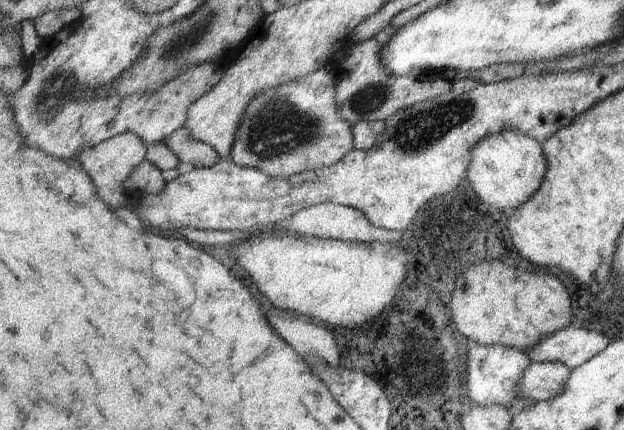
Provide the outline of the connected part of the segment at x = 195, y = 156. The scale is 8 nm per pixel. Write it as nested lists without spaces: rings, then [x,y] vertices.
[[[186,126],[170,134],[164,141],[181,162],[191,163],[195,168],[209,168],[221,162],[217,149],[197,140]]]

